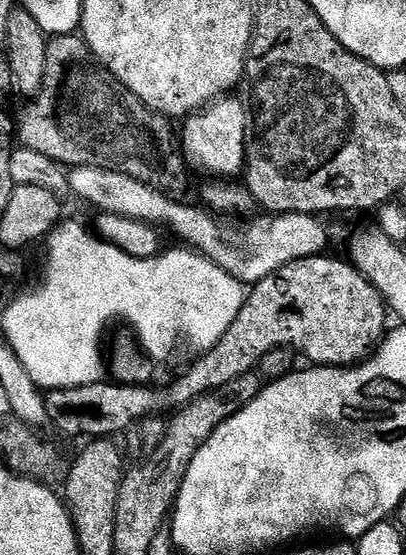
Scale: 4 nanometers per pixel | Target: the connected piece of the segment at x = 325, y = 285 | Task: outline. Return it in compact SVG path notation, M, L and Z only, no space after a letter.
M323 253L315 254L313 258L299 258L255 283L247 291L238 316L234 316L234 324L226 328L222 340L218 340L214 348L203 351L197 357L200 359L181 378L176 378L165 386L101 380L85 386L64 386L61 390L47 391L46 401L51 425L56 425L68 438L84 438L80 440L111 439L113 436L123 435L130 424L144 418L171 416L186 404L198 400L198 396L212 392L214 388L222 388L222 384L230 384L230 380L238 380L238 376L253 373L266 352L283 346L295 350L301 359L309 358L312 361L309 363L316 366L350 367L368 361L376 353L376 347L384 341L390 326L390 311L378 288L374 288L374 284L370 284L370 280L366 280L366 276L362 276L362 272L351 261L344 259L343 262L340 258L328 257L327 253Z

